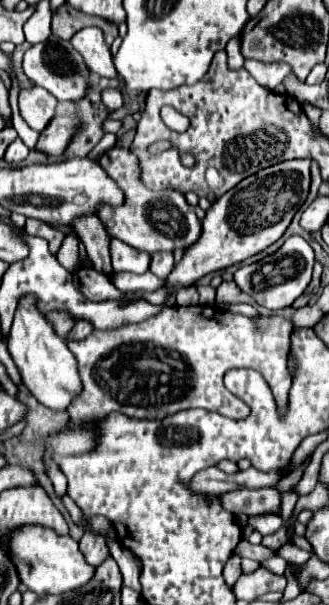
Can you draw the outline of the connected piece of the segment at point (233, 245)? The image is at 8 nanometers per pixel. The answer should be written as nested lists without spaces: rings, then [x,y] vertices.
[[[288,160],[260,170],[254,176],[244,178],[232,192],[226,192],[216,200],[202,220],[200,240],[192,248],[186,248],[182,260],[166,276],[166,284],[154,292],[130,292],[118,302],[128,304],[136,300],[148,300],[150,304],[164,304],[168,296],[182,288],[194,286],[202,276],[240,264],[246,258],[266,250],[274,244],[290,226],[294,214],[304,204],[310,188],[310,160]]]

